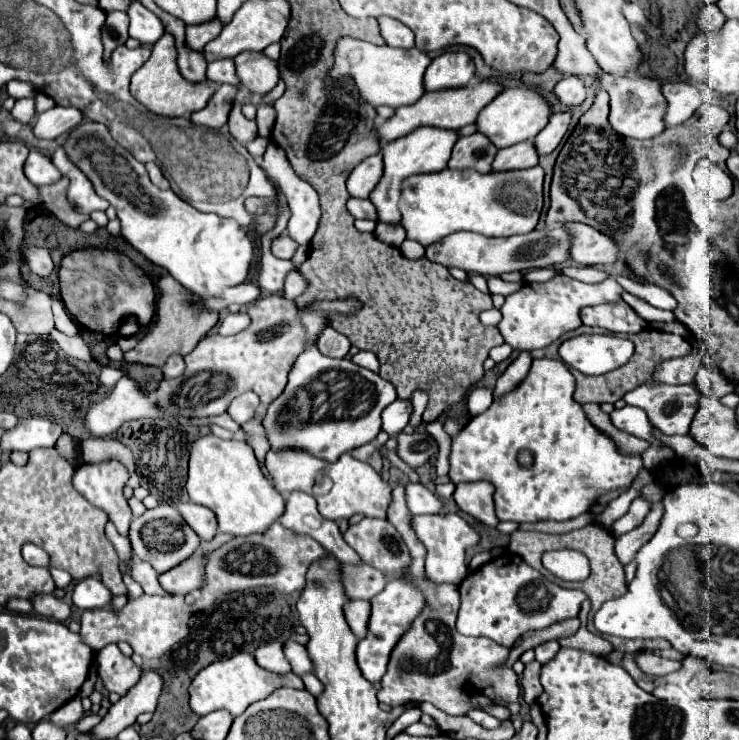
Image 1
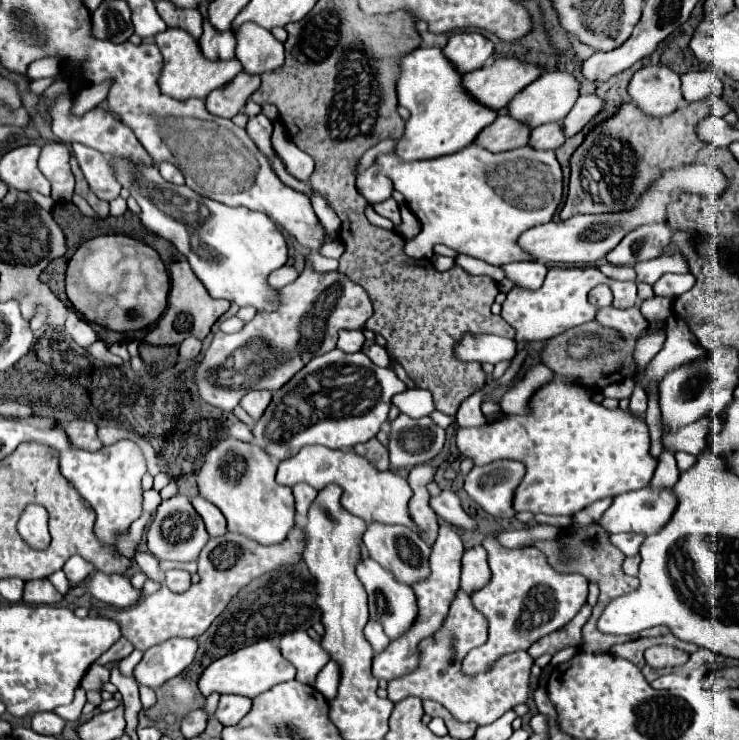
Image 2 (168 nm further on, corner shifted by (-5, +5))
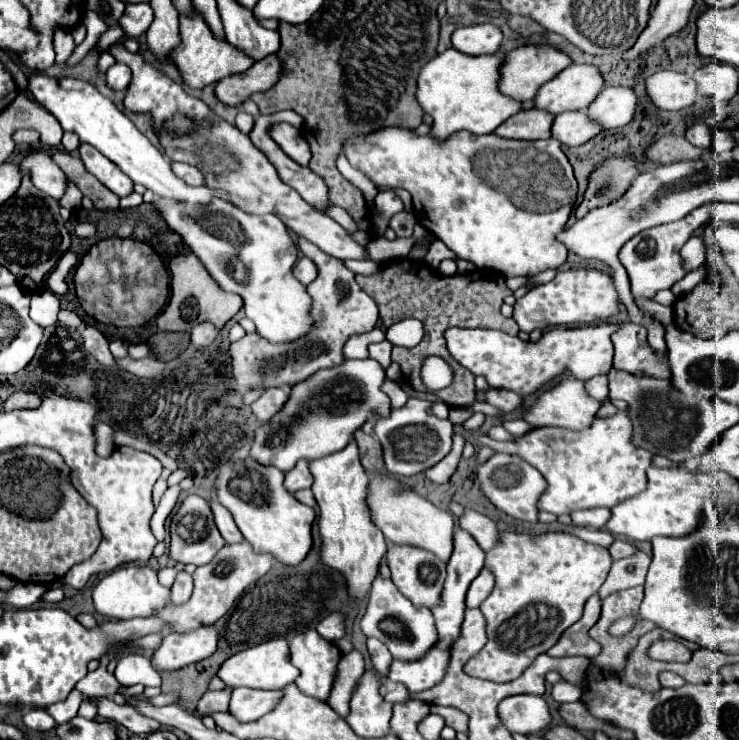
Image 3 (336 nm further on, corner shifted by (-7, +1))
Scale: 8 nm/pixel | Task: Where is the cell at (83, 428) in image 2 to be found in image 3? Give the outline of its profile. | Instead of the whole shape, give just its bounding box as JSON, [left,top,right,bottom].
[95,423,115,457]

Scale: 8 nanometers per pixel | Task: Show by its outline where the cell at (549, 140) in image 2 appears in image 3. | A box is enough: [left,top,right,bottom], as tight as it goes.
[551,111,599,147]

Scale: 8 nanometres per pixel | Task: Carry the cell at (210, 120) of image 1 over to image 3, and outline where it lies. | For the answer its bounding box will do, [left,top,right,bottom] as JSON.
[215,55,281,107]

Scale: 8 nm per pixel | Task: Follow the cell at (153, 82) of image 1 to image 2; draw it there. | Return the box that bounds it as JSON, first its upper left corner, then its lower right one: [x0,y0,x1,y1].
[155,27,241,101]

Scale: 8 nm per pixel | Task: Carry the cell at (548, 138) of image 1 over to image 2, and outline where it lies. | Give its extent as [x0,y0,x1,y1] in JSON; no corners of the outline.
[563,95,605,137]

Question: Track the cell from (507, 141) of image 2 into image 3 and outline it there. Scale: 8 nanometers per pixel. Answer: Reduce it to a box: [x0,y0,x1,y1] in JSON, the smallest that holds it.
[493,109,553,141]

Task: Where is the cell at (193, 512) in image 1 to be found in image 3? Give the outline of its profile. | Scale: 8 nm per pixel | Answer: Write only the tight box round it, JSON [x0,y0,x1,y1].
[209,499,243,543]

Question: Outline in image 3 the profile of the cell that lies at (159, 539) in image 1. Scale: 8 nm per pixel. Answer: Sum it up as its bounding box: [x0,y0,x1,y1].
[169,495,225,565]

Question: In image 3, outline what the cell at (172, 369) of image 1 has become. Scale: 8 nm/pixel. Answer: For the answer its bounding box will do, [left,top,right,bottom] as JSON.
[191,323,217,349]

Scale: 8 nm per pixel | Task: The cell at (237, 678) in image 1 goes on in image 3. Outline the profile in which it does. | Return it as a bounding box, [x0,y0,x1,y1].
[217,639,299,691]

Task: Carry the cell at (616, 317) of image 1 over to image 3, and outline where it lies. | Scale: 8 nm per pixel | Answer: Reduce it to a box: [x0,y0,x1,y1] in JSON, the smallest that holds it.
[611,321,669,379]

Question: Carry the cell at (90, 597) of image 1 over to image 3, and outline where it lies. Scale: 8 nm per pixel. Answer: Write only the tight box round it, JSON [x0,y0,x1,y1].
[93,565,169,619]

